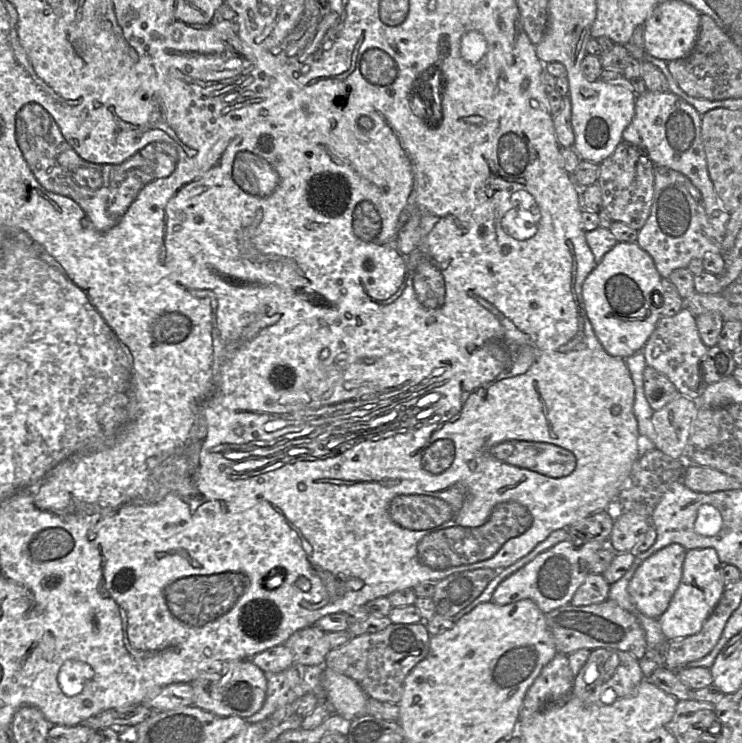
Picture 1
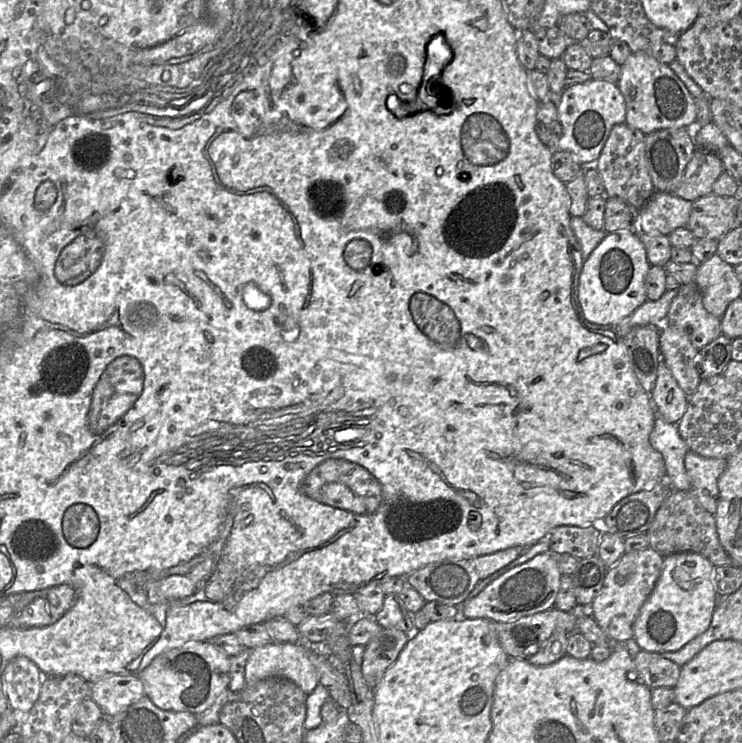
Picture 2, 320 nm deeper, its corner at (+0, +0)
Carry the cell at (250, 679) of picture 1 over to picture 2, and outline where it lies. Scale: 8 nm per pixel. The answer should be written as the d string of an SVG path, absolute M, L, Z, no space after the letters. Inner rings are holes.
M190 641L181 647L168 650L156 656L138 675L143 682L145 696L160 709L168 711L187 711L199 714L210 708L229 686L229 656L208 641Z

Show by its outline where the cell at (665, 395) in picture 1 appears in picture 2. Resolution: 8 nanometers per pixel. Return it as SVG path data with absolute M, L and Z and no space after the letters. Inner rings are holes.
M647 324L633 327L622 337L634 373L649 394L655 386L660 362L660 331L661 327Z

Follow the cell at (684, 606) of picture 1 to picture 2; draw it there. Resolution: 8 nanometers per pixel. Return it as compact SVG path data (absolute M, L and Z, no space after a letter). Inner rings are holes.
M694 552L664 557L655 587L634 621L633 637L641 649L654 653L675 652L707 630L717 607L714 568L707 558Z

